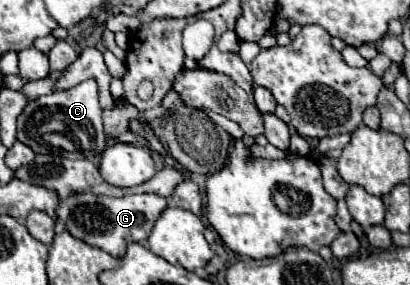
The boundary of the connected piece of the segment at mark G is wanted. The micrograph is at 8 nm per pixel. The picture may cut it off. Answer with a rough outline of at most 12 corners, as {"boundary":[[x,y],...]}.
{"boundary":[[73,193],[55,209],[73,237],[121,259],[167,207],[161,195]]}

